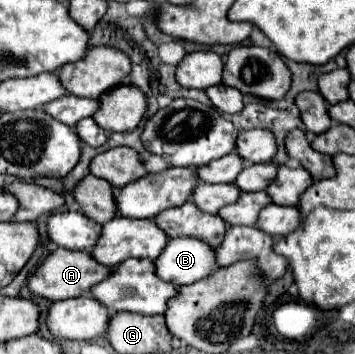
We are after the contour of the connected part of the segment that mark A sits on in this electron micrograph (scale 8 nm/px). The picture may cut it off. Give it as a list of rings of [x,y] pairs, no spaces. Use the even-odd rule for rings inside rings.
[[[55,248],[49,252],[43,260],[43,264],[33,272],[29,278],[29,292],[33,296],[45,298],[49,302],[57,300],[67,300],[67,298],[77,298],[89,294],[91,286],[99,284],[105,276],[109,276],[111,268],[97,264],[89,252],[79,252],[79,250],[65,250],[65,248]]]

